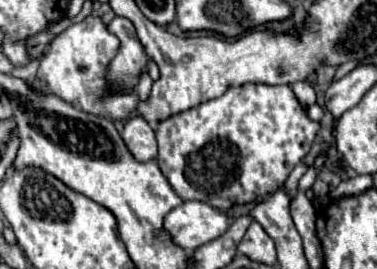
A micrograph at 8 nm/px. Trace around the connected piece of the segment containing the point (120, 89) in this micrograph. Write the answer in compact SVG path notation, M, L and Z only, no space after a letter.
M116 16L106 26L120 40L116 56L106 68L106 90L110 94L128 94L138 88L140 74L148 72L150 56L136 36L136 28L130 20Z

